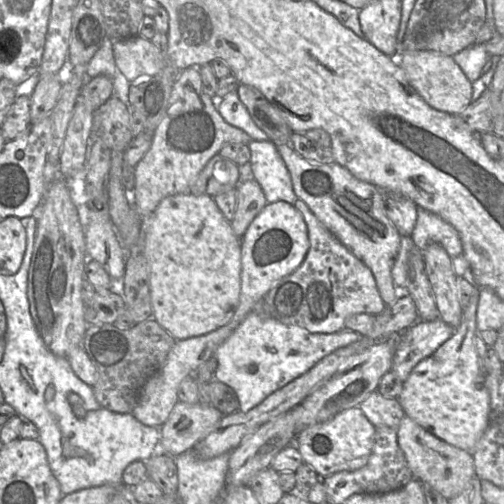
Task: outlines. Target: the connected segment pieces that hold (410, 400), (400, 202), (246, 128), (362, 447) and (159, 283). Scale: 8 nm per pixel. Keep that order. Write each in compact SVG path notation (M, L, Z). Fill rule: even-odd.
M476 286L469 303L463 308L461 322L454 334L431 356L421 360L413 368L406 381L403 382L402 391L398 396L398 401L406 416L439 439L471 454L488 427L490 414L490 393L485 384L486 373L474 346L474 337L478 333L476 313L479 289Z
M381 190L384 211L401 236L411 236L417 221L417 206L392 190Z
M237 90L229 92L223 98L216 99L216 106L227 123L242 129L253 140L264 141L269 139L250 116L247 108L240 100Z
M360 407L344 410L323 423L300 431L293 444L300 451L304 462L311 465L321 478L341 471L355 471L368 462L374 446L376 427Z
M189 192L164 198L152 215L145 219L145 253L150 270L150 298L152 318L164 328L176 341L208 334L226 325L233 317L240 300L241 288L241 239L234 233L230 222L224 217L214 198L202 194L193 195Z

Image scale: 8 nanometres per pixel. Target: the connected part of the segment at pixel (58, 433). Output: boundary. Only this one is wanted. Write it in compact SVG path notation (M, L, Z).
M62 392L54 394L50 403L46 404L46 412L35 412L34 419L30 420L38 428L38 440L45 448L50 469L60 485L62 495L93 486L123 484L122 474L129 463L135 460L145 462L159 450L160 427L147 426L132 413L117 413L104 407L89 410L84 418L77 418Z

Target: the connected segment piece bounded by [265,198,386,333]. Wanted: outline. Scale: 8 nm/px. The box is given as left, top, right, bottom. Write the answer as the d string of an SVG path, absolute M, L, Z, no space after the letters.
M299 198L294 204L307 224L309 250L303 263L290 275L273 285L265 296L268 315L287 325L296 325L311 333L335 333L345 329L345 321L355 314L378 315L386 308L371 270L353 255L315 216L304 201Z

